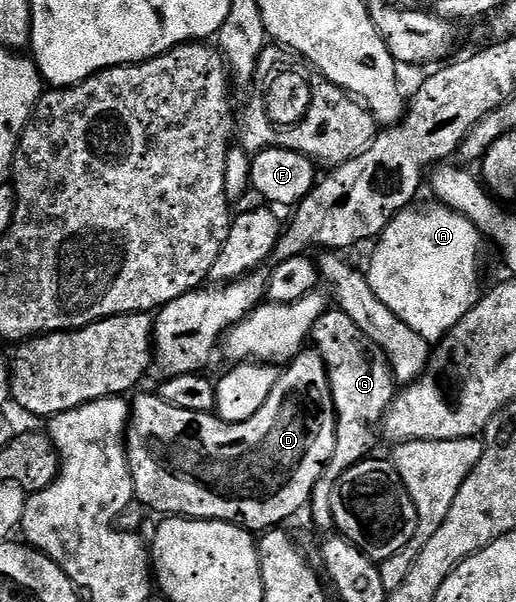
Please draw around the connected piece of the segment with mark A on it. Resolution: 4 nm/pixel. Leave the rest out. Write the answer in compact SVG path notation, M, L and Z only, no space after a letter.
M428 201L422 207L410 205L389 222L387 229L376 240L377 248L369 259L367 274L371 289L375 289L375 297L399 317L415 333L430 341L444 340L445 336L471 308L482 294L481 287L481 243L483 236L467 217L455 213L450 207L443 207L436 201Z

